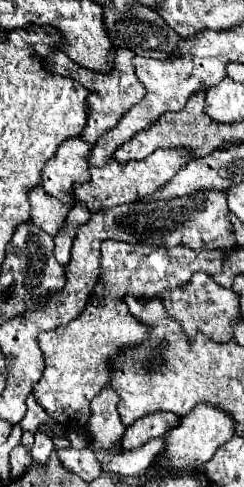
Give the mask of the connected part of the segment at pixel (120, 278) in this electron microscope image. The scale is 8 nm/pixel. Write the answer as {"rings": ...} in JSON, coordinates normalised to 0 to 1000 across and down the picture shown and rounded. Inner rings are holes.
{"rings":[[[426,495],[418,507],[418,569],[377,593],[377,614],[344,639],[262,671],[172,680],[156,708],[180,729],[189,758],[172,778],[139,791],[131,811],[148,828],[262,877],[344,877],[369,856],[369,823],[451,786],[443,737],[508,713],[574,708],[607,680],[574,667],[508,626],[508,606],[533,602],[557,614],[607,614],[664,606],[680,593],[721,593],[779,577],[803,556],[852,565],[902,561],[910,511],[885,515],[787,515],[762,507],[590,507],[500,495]]]}

